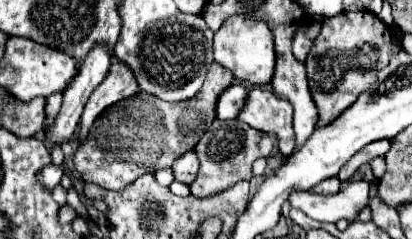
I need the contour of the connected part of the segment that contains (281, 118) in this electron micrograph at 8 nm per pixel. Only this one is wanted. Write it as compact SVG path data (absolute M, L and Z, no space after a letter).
M256 86L250 90L242 116L238 116L238 120L260 132L276 134L280 142L280 152L284 156L292 154L296 146L292 130L292 106L284 98Z

